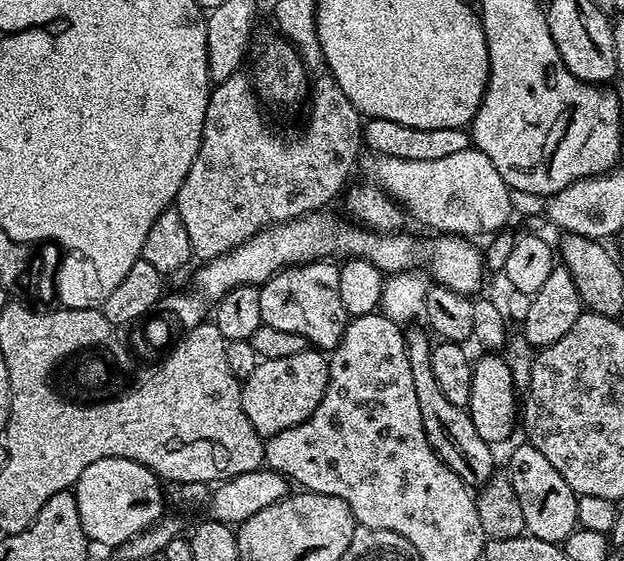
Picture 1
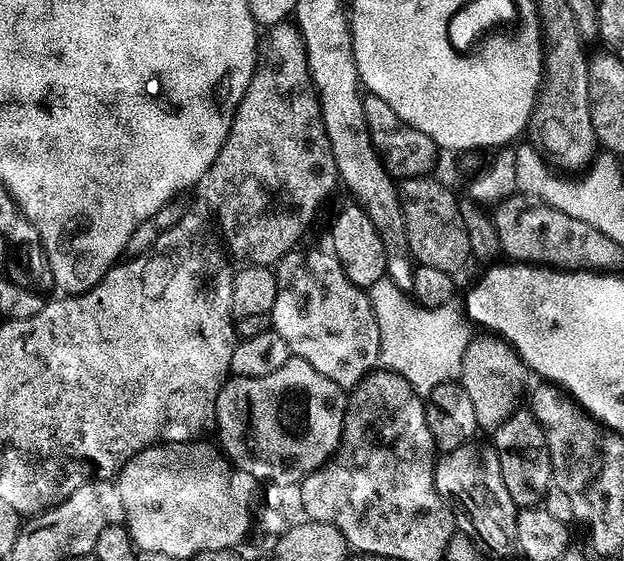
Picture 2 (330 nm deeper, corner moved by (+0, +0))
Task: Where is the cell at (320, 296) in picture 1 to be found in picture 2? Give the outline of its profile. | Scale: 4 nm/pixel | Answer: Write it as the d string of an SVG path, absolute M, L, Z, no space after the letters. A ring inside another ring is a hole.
M312 248L309 252L300 252L301 250L293 250L287 252L281 258L279 264L275 265L274 271L276 281L278 282L278 294L274 298L274 306L270 313L271 331L282 334L282 338L286 342L286 346L290 346L293 357L298 360L310 362L310 366L314 366L314 370L318 370L318 374L322 374L326 378L330 378L330 382L334 382L339 388L345 390L355 389L357 385L363 383L374 372L377 371L380 364L380 335L378 334L378 322L374 318L374 310L372 303L368 300L368 293L365 289L360 288L354 282L350 282L350 278L346 278L346 274L342 270L342 266L338 262L338 258L333 256L331 251L320 248Z

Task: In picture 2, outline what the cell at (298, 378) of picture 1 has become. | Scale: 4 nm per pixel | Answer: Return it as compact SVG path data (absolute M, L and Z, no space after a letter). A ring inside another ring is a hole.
M293 358L286 362L286 366L282 366L282 370L266 374L266 378L229 378L222 386L218 402L214 405L214 432L216 428L220 435L219 447L233 457L240 456L238 466L243 472L249 472L257 482L269 480L272 484L288 484L292 476L303 478L319 472L335 457L344 433L348 401L345 389L330 382L330 378L318 374L318 370L310 366L310 362Z

